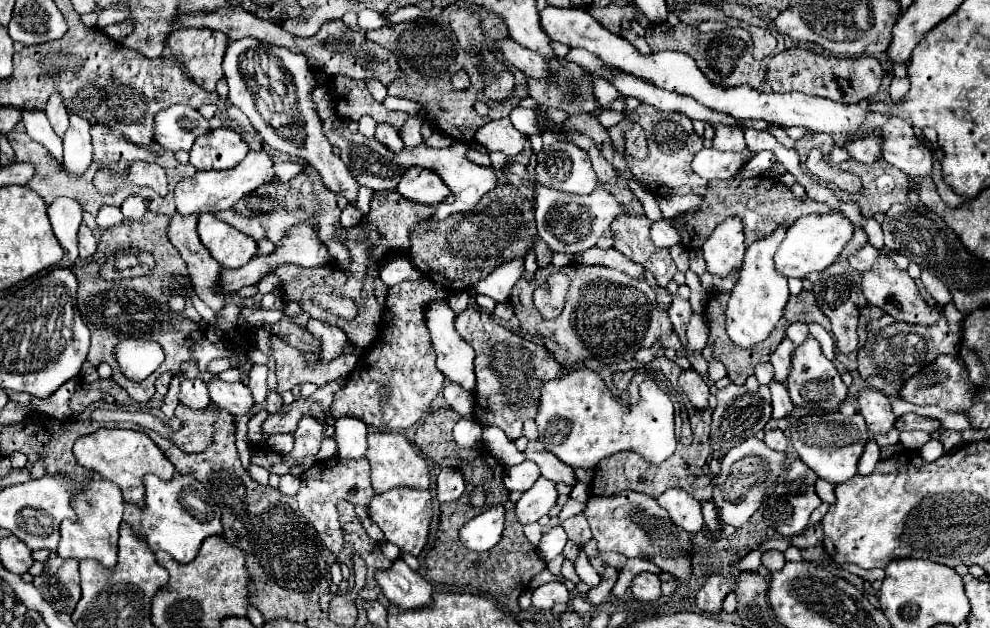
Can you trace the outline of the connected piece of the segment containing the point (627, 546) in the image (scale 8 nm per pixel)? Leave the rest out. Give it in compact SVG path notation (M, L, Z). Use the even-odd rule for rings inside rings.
M627 491L609 497L591 497L585 505L583 515L591 525L599 551L615 551L627 557L649 557L663 571L675 575L677 581L687 581L691 577L691 535L679 529L655 499L645 493Z

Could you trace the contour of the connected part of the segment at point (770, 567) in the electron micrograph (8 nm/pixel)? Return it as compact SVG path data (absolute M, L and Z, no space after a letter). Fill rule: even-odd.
M769 549L769 551L765 551L765 553L763 553L761 563L767 567L767 571L775 573L775 571L783 569L783 565L785 565L785 557L783 557L783 553L781 553L781 551Z

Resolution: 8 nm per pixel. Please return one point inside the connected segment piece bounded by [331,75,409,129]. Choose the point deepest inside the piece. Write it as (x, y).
(351, 99)

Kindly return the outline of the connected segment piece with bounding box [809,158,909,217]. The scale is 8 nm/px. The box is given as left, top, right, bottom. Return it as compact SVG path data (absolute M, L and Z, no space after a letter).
M850 158L848 161L839 164L839 167L841 170L859 175L859 179L861 179L861 185L863 185L859 193L849 194L835 187L831 183L816 181L814 176L811 176L810 174L809 176L814 182L832 189L840 200L848 201L853 199L855 203L859 203L859 207L861 207L861 213L863 213L865 217L871 217L871 215L875 215L877 211L885 213L885 211L887 211L887 209L889 209L893 203L903 203L903 201L907 201L907 191L909 191L909 177L907 177L903 171L899 171L897 167L893 167L893 165L885 163L883 159L879 159L879 161L871 163L871 165L865 165L865 163L859 163L859 161L855 161Z

